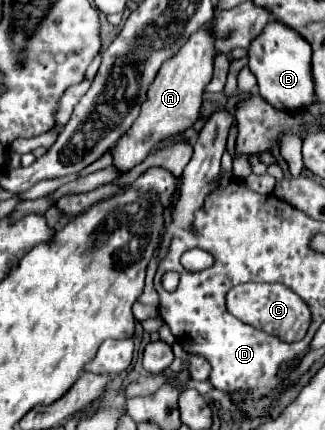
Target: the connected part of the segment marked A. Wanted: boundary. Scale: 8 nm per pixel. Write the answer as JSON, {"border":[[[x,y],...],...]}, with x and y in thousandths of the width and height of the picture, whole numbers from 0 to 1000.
{"border":[[[628,60],[628,70],[591,79],[591,88],[566,102],[566,116],[554,116],[554,126],[529,135],[529,144],[505,144],[505,153],[455,200],[431,270],[418,274],[394,312],[382,312],[369,330],[357,330],[357,340],[345,344],[351,391],[369,405],[388,405],[400,391],[443,377],[449,363],[468,358],[505,326],[566,312],[578,298],[597,293],[597,284],[615,270],[628,205],[652,181],[658,130],[665,116],[658,116],[658,88],[646,79],[646,60]]]}

